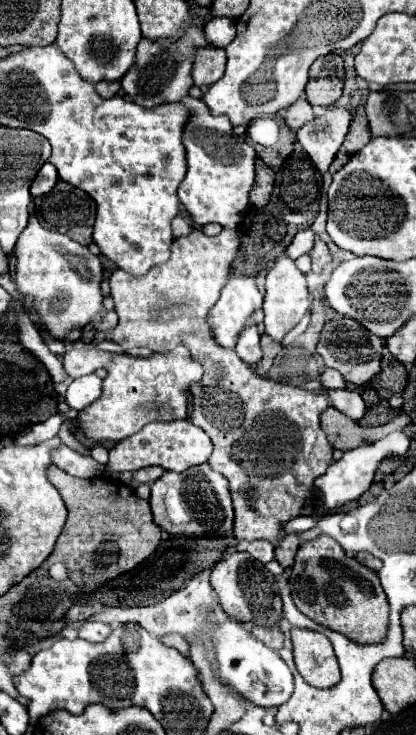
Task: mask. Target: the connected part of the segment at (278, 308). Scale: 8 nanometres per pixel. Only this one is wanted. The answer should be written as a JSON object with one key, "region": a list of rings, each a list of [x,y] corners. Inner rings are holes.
{"region":[[[282,256],[270,262],[266,272],[266,296],[264,296],[264,326],[266,334],[282,342],[282,338],[302,320],[302,316],[310,310],[310,292],[306,288],[306,276],[296,268],[294,260]]]}

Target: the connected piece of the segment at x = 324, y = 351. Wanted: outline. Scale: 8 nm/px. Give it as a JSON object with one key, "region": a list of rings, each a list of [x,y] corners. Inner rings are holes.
{"region":[[[336,316],[332,322],[328,322],[320,334],[320,342],[318,342],[318,354],[322,356],[324,364],[328,368],[338,370],[346,382],[352,382],[356,386],[364,386],[366,382],[370,382],[370,378],[374,374],[380,372],[380,358],[382,358],[382,346],[384,342],[380,338],[376,338],[374,334],[370,334],[368,330],[364,330],[358,322],[354,322],[352,318],[344,318],[344,316]]]}

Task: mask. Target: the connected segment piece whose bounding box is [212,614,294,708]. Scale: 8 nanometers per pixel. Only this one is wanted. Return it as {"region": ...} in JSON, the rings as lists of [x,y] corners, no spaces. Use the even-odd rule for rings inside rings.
{"region":[[[220,614],[218,626],[212,634],[212,642],[214,642],[214,652],[218,658],[220,680],[224,684],[228,684],[236,692],[240,692],[244,698],[264,708],[280,706],[290,700],[294,692],[294,678],[290,668],[274,650],[270,650],[268,646],[252,638],[252,634],[240,622]]]}

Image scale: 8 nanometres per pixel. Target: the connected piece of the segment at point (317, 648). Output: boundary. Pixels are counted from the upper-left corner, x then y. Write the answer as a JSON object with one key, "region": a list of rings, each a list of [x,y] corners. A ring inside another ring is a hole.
{"region":[[[292,628],[292,644],[296,668],[310,686],[332,688],[340,682],[338,660],[324,634]]]}

